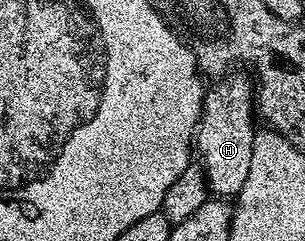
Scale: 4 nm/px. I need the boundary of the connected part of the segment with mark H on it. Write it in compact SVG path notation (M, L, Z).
M229 72L218 77L214 81L217 83L206 89L195 135L195 154L201 157L199 165L205 171L209 193L225 200L238 194L247 180L255 133L255 82L248 73L237 73Z

